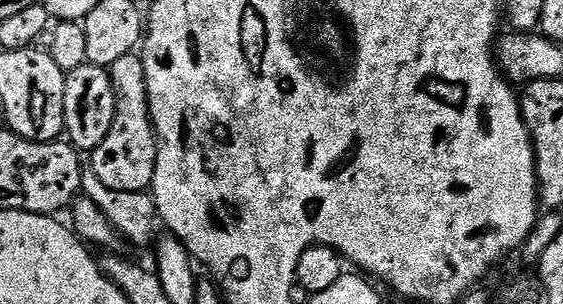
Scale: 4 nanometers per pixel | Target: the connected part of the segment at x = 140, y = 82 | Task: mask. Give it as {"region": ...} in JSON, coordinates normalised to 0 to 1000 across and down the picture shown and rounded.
{"region":[[[234,174],[215,188],[201,201],[194,230],[204,309],[201,424],[194,424],[187,464],[179,464],[179,477],[160,500],[158,559],[172,569],[172,582],[179,582],[179,599],[194,622],[259,632],[275,592],[282,470],[275,461],[275,414],[268,405],[265,372],[265,306],[252,178]]]}

